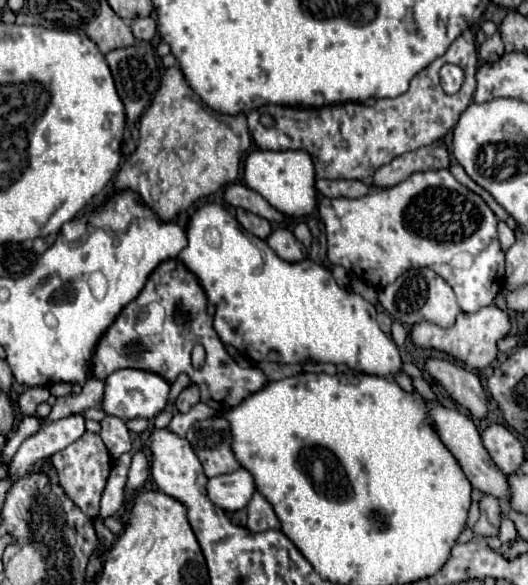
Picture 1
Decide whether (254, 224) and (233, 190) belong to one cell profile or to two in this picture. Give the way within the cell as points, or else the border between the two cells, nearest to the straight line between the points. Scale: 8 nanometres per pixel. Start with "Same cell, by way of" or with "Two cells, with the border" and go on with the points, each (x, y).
Two cells, with the border (233, 210), (235, 208), (242, 208), (246, 211), (251, 211), (254, 215), (259, 215), (271, 221), (274, 227)

